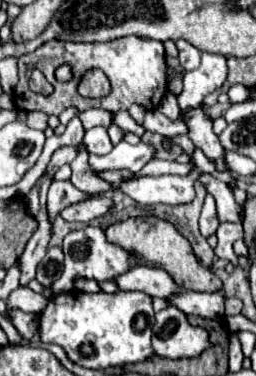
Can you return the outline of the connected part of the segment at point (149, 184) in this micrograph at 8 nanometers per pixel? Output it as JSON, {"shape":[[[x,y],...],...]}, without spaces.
{"shape":[[[103,171],[103,179],[115,183],[123,193],[141,205],[183,205],[195,199],[195,179],[201,171],[191,171],[187,177],[161,175],[161,177],[139,177],[133,179],[129,171]]]}

